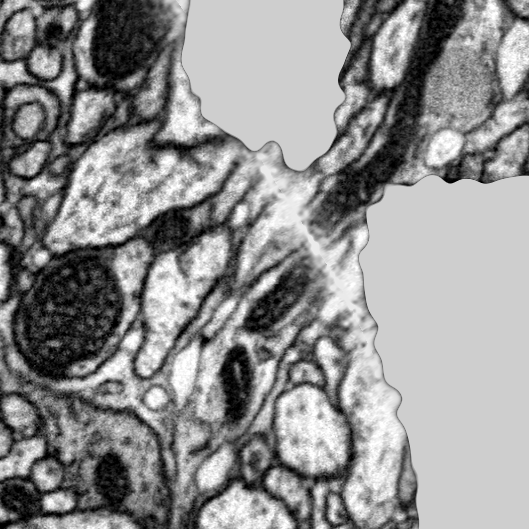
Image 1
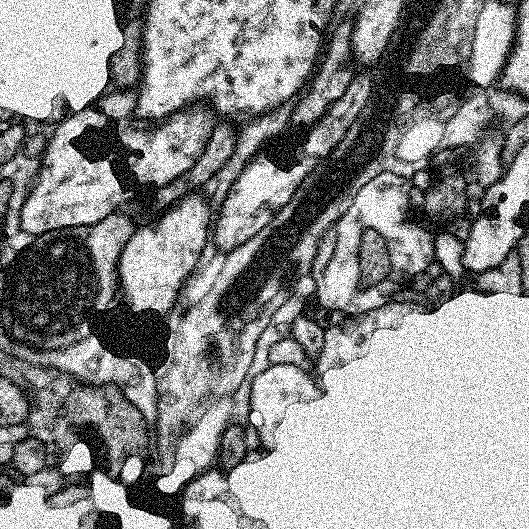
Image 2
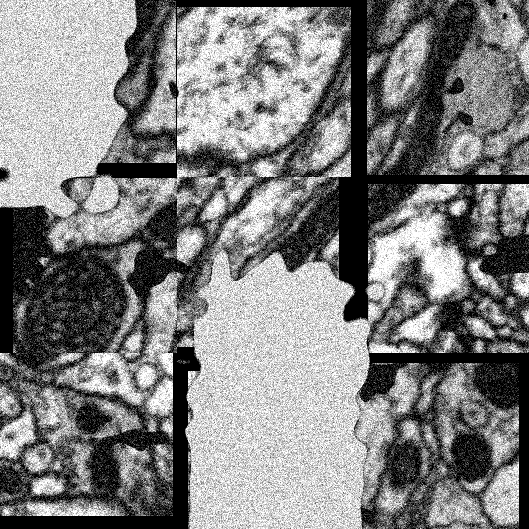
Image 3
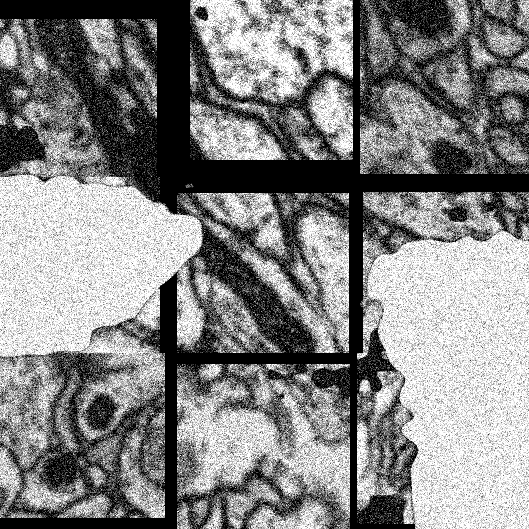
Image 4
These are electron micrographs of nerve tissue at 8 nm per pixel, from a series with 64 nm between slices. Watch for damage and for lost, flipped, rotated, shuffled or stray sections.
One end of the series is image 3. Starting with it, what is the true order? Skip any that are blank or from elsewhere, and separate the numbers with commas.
3, 1, 2, 4

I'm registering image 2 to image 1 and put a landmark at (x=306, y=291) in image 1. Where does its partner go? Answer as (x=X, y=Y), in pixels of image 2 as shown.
(x=278, y=269)

